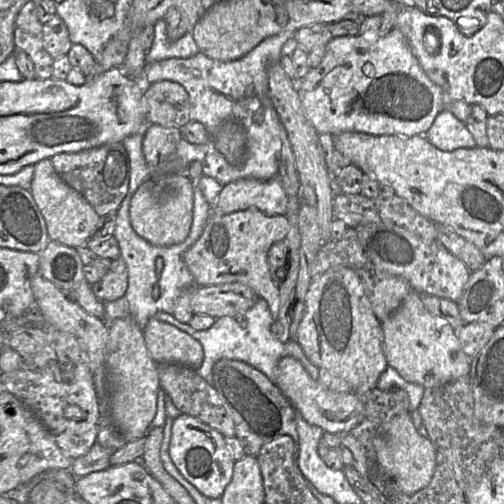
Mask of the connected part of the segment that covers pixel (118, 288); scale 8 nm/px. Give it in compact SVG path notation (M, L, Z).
M122 257L112 260L102 279L91 285L91 290L102 302L124 298L128 287L127 267Z

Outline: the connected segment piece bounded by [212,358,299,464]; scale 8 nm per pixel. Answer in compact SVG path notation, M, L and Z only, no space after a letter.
M222 358L212 367L212 386L233 420L235 436L245 455L256 457L263 445L277 437L289 436L293 440L293 459L297 464L296 410L265 374L245 362Z

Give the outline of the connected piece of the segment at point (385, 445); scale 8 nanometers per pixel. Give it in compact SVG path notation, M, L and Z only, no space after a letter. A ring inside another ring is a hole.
M409 412L382 424L373 438L373 445L380 465L404 494L412 495L429 485L436 467L437 450L428 437L418 432Z

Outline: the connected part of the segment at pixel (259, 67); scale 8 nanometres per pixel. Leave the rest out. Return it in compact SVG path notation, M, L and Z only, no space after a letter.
M292 31L267 37L242 58L229 62L211 59L199 51L189 58L168 58L146 64L142 76L138 79L143 88L162 80L182 85L189 95L190 119L202 123L208 133L208 141L199 145L182 138L176 146L175 158L166 165L166 173L187 173L189 165L197 161L202 165L203 175L215 178L223 185L243 178L268 180L277 177L280 132L284 127L270 96L267 70L271 64L280 62L283 45L293 37L295 32Z

